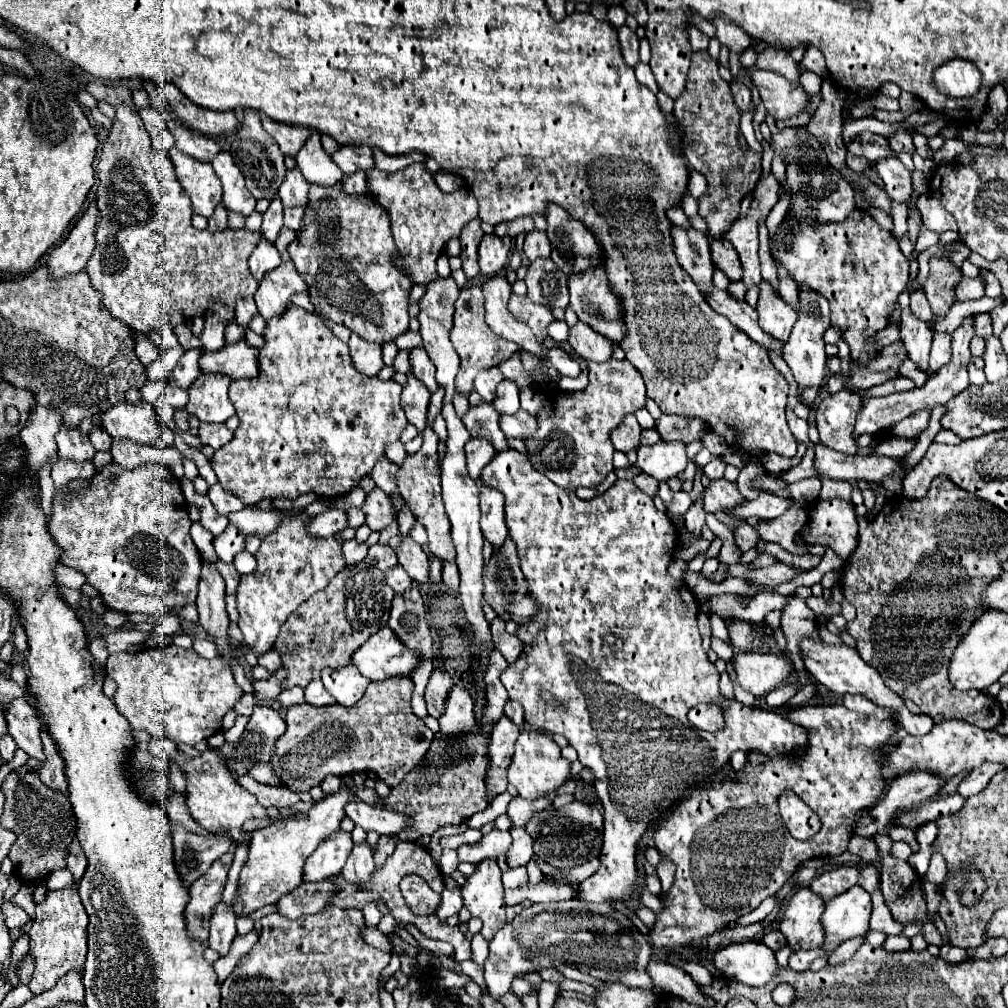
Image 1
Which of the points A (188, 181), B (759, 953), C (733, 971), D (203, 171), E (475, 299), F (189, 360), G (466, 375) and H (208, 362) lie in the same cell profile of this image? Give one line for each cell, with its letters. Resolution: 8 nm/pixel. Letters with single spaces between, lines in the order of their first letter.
A D
B C
E G
F
H

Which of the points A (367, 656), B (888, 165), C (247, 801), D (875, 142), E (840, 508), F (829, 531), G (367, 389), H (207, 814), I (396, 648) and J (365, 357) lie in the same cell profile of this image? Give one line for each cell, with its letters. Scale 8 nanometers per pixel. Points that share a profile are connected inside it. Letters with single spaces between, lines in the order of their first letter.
A I
B
C H
D
E F
G
J

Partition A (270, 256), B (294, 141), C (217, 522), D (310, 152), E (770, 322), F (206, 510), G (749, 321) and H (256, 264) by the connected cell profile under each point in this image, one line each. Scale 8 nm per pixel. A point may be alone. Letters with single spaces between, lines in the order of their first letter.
A H
B
C F
D
E
G

